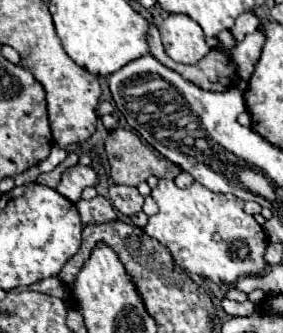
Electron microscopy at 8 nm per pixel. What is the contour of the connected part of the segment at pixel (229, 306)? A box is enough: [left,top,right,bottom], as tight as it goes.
[221,298,257,316]

